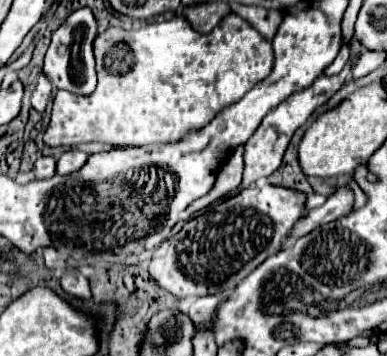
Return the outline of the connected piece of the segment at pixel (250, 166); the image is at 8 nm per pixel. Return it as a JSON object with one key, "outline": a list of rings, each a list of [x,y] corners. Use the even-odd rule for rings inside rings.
{"outline":[[[350,38],[350,60],[348,64],[344,66],[344,70],[336,76],[322,76],[318,78],[318,82],[314,82],[314,86],[308,86],[306,90],[298,92],[298,94],[292,94],[290,98],[286,98],[286,102],[282,102],[282,106],[276,106],[270,114],[266,114],[266,118],[262,120],[262,124],[258,126],[258,130],[252,134],[252,138],[246,142],[246,152],[244,152],[244,180],[242,180],[242,188],[248,188],[250,184],[254,184],[256,180],[260,178],[268,178],[282,162],[282,156],[294,136],[294,132],[308,120],[308,116],[318,108],[322,106],[342,84],[345,84],[346,78],[350,78],[350,70],[352,70],[352,64],[356,62],[358,54],[360,54],[360,42],[356,38]]]}

